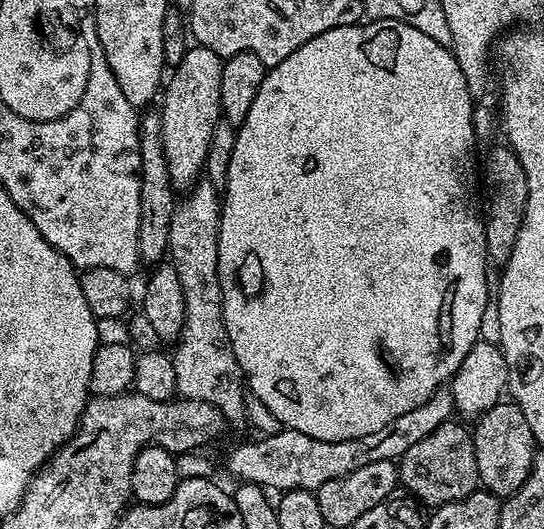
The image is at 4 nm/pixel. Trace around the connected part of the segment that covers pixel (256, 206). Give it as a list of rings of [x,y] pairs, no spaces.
[[[398,20],[364,21],[362,24],[333,28],[329,32],[321,32],[321,36],[313,36],[309,44],[301,44],[297,52],[292,52],[281,60],[281,64],[268,69],[265,80],[261,80],[261,88],[257,88],[257,96],[253,100],[249,112],[245,116],[243,125],[235,132],[233,144],[233,160],[229,160],[229,176],[226,186],[221,190],[221,209],[219,211],[219,243],[217,244],[217,268],[219,269],[219,283],[223,293],[223,319],[225,332],[229,332],[229,344],[233,344],[233,356],[237,356],[237,364],[241,368],[245,379],[245,386],[250,393],[257,396],[277,416],[280,427],[296,430],[305,436],[313,436],[321,440],[336,442],[337,440],[353,440],[361,436],[369,436],[373,432],[381,432],[385,424],[397,420],[397,416],[405,416],[405,412],[413,412],[413,408],[421,408],[439,389],[450,383],[451,377],[461,368],[461,360],[473,348],[475,342],[480,341],[479,329],[481,318],[485,313],[487,295],[487,241],[483,231],[485,222],[481,217],[481,210],[475,207],[475,186],[477,190],[477,162],[475,158],[475,118],[471,115],[473,99],[466,86],[465,76],[462,75],[458,61],[448,47],[437,44],[433,36],[425,36],[425,32],[417,32],[404,22]]]

